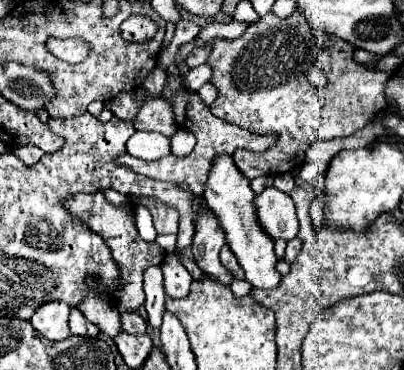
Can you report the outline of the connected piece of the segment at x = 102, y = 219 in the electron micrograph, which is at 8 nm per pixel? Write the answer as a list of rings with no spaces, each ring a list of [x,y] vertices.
[[[77,192],[73,196],[67,196],[63,204],[65,204],[65,210],[73,218],[87,224],[95,234],[99,234],[105,240],[105,244],[111,250],[111,258],[115,260],[115,264],[119,268],[119,290],[113,292],[113,298],[119,306],[123,306],[127,310],[137,310],[145,300],[143,272],[149,266],[161,264],[161,260],[165,258],[165,250],[157,242],[145,242],[139,236],[137,226],[135,226],[133,206],[113,206],[111,202],[105,200],[103,192],[93,192],[93,194]]]

